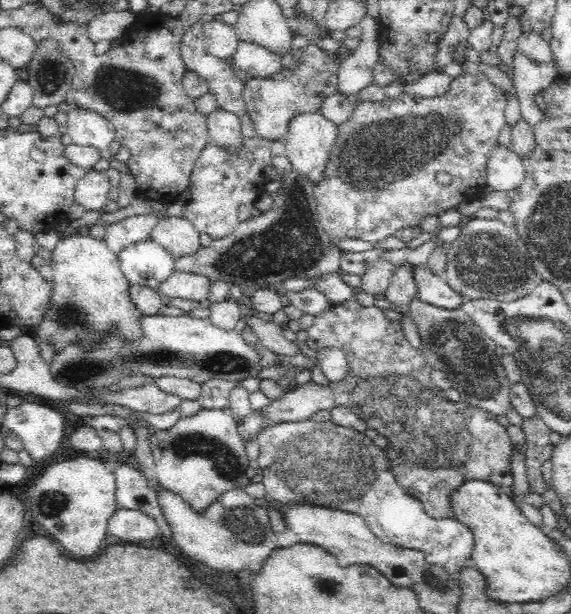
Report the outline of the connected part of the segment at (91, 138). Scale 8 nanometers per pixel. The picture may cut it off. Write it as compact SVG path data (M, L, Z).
M71 108L68 112L67 134L71 136L72 143L80 146L93 146L99 152L101 158L111 157L109 144L115 139L116 131L112 123L106 120L102 115L89 109Z

